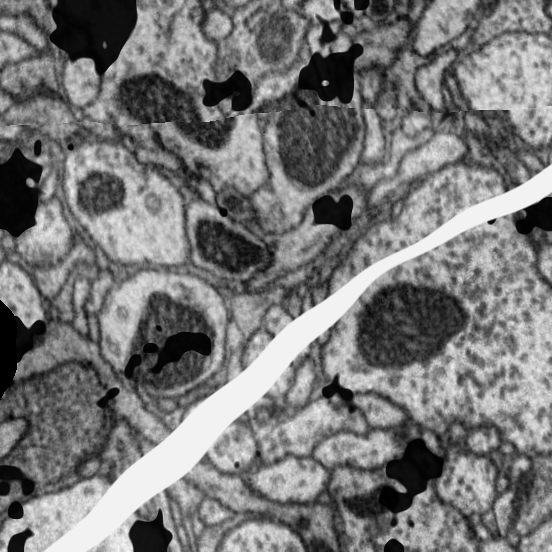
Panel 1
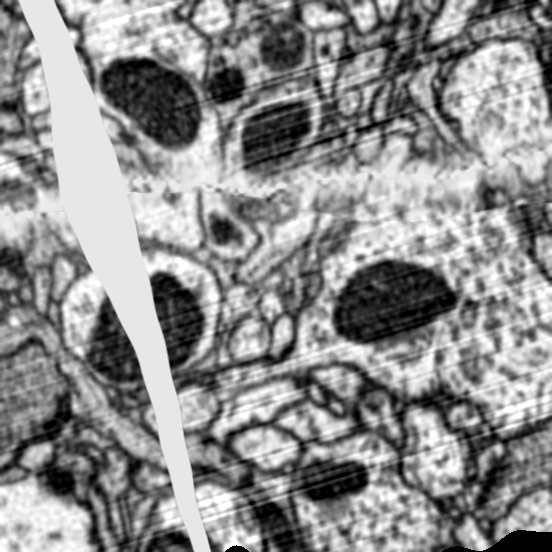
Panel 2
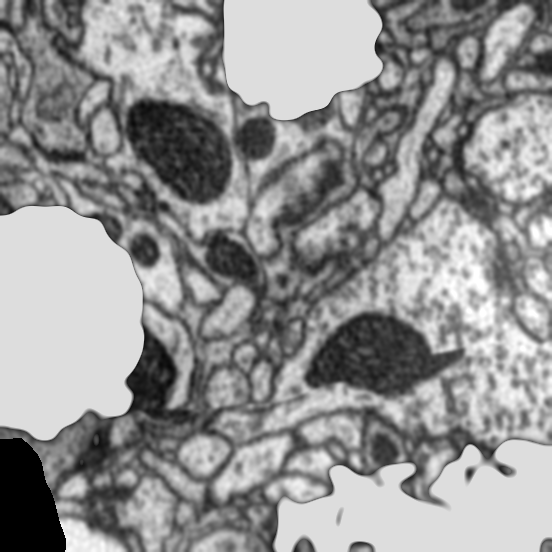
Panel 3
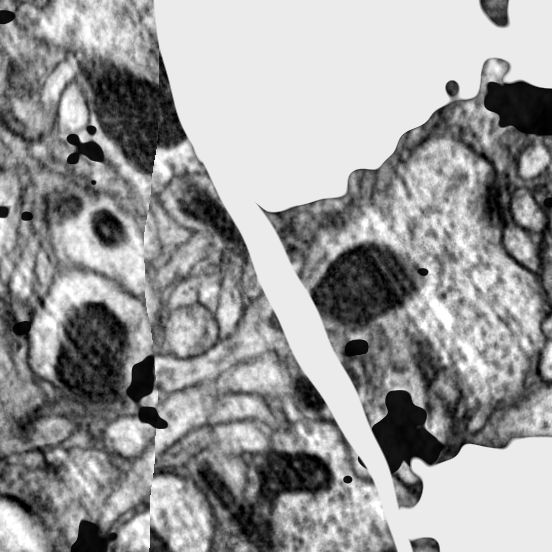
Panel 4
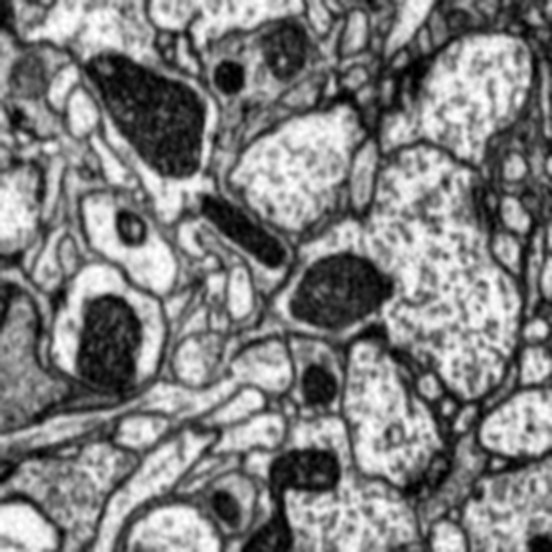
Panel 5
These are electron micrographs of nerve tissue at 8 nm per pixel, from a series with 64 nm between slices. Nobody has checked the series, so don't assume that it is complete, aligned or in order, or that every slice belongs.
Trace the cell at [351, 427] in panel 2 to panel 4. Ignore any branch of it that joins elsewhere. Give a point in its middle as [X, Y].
[229, 407]

